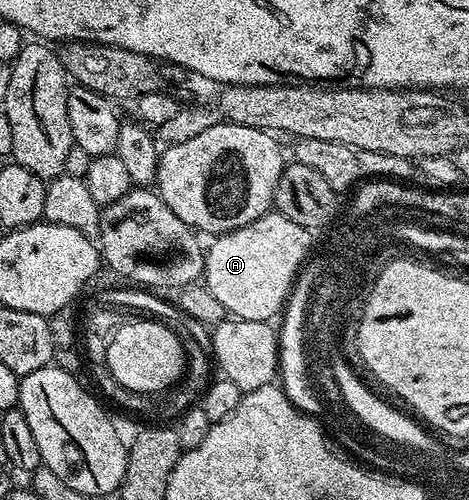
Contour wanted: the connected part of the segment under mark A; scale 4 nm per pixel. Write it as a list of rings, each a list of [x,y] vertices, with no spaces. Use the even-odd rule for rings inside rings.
[[[278,212],[264,214],[251,224],[241,226],[238,230],[230,230],[228,234],[219,234],[208,243],[204,251],[205,269],[203,271],[204,285],[223,304],[223,308],[234,319],[242,322],[267,322],[276,319],[285,309],[290,290],[300,272],[301,267],[310,257],[308,252],[307,233],[299,224],[285,219]]]

